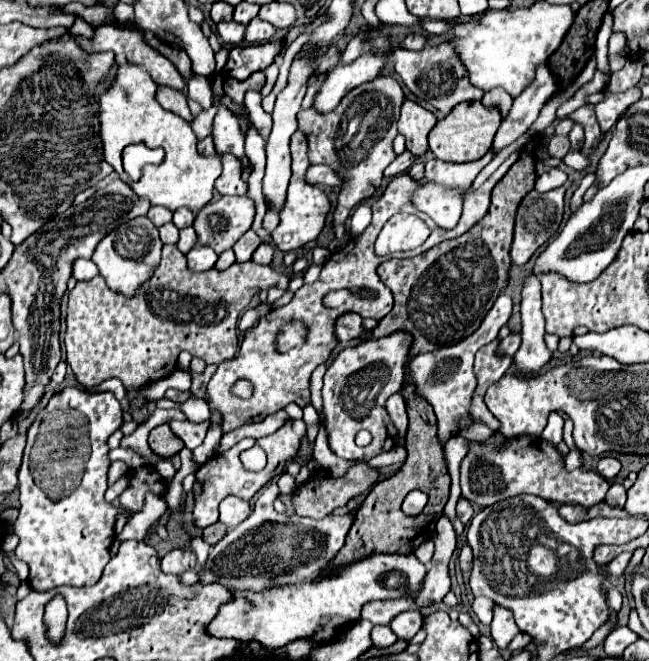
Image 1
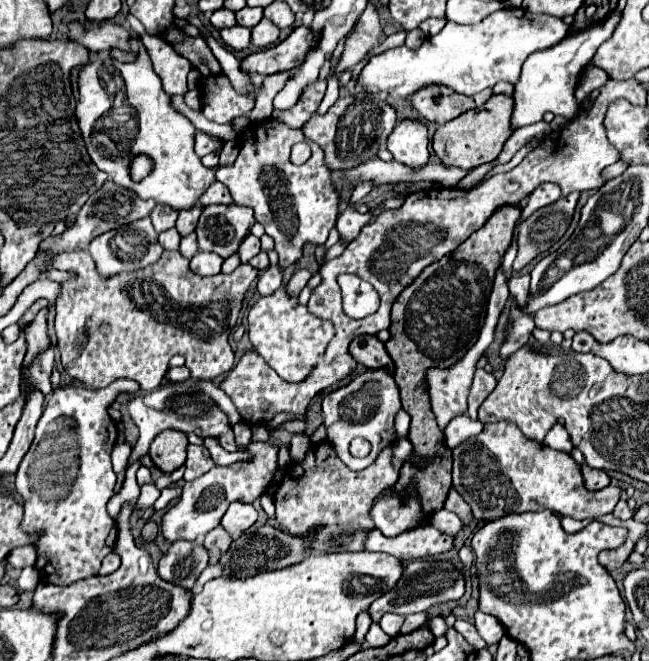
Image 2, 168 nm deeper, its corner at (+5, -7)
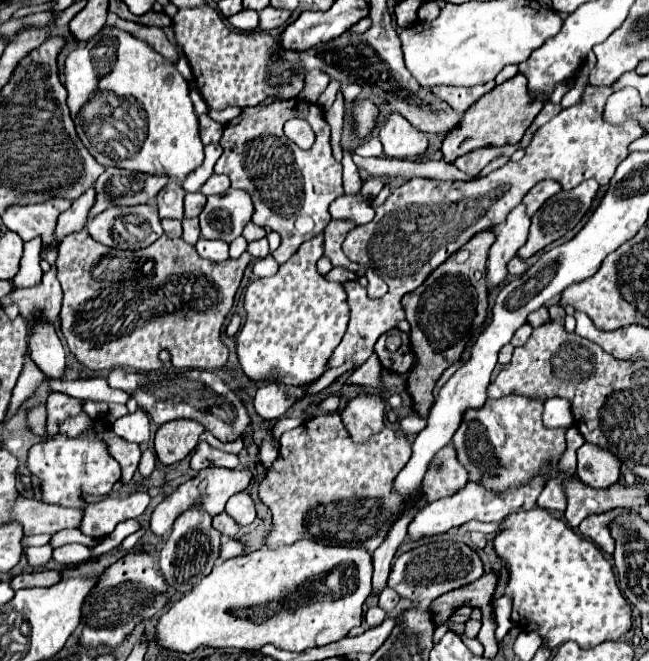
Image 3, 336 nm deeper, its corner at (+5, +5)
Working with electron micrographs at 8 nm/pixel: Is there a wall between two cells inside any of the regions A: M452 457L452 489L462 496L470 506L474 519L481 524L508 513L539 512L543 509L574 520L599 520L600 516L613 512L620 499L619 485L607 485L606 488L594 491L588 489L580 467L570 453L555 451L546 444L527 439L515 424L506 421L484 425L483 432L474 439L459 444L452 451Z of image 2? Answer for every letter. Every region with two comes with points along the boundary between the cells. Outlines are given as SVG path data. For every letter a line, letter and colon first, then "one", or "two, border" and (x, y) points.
A: one

